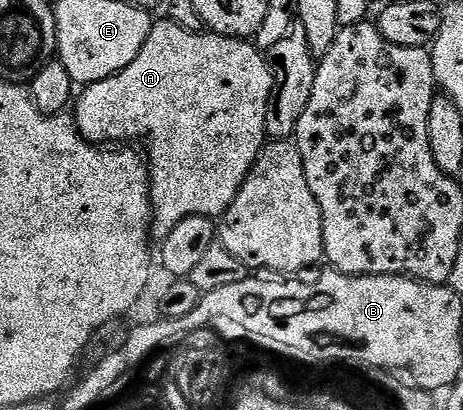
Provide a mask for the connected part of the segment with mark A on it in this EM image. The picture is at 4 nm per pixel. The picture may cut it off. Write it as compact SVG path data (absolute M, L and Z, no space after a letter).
M161 17L161 19L157 18L155 22L153 22L152 28L150 29L150 37L146 37L146 45L142 45L142 53L138 53L138 57L134 57L134 61L130 61L130 65L126 65L126 69L122 69L118 73L114 73L110 77L106 77L97 83L87 84L87 86L85 86L81 91L84 92L82 92L81 95L79 92L78 98L74 103L74 118L78 125L78 129L80 130L80 135L88 143L94 143L97 145L120 145L125 141L132 141L128 139L148 139L146 162L148 164L148 179L152 183L152 230L150 235L151 238L156 241L164 240L165 237L172 232L174 225L178 225L178 221L186 221L186 217L201 215L207 219L212 219L213 217L223 216L224 212L227 211L230 204L234 201L236 194L238 194L242 189L242 185L246 181L246 177L252 172L252 167L256 164L256 158L259 157L260 151L266 142L266 109L268 108L268 102L270 101L270 93L272 92L272 78L270 77L270 69L268 68L268 61L265 52L259 51L255 42L246 39L231 39L225 35L213 35L211 33L201 33L199 31L184 31L182 29L182 25L178 25L173 21L173 19L167 17Z

